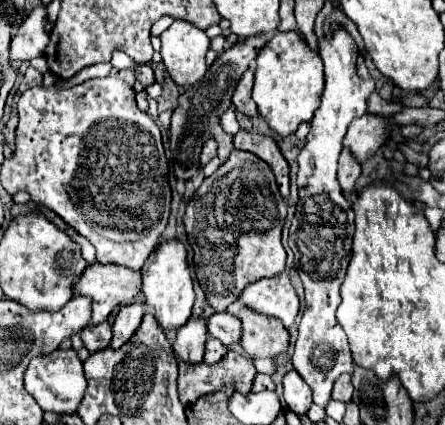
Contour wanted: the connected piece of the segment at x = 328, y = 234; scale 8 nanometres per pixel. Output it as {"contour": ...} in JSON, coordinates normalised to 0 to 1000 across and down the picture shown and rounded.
{"contour":[[[771,61],[744,71],[739,89],[717,89],[717,127],[730,151],[730,207],[721,249],[699,278],[699,311],[690,315],[690,334],[667,372],[672,480],[654,527],[649,569],[663,569],[663,631],[681,659],[690,711],[663,805],[658,866],[699,908],[703,946],[730,960],[744,941],[753,889],[771,875],[793,875],[784,805],[753,748],[753,729],[766,715],[762,678],[789,612],[789,546],[798,541],[789,475],[771,461],[757,428],[757,372],[784,287],[825,264],[825,231],[843,212],[843,193],[793,85]]]}

